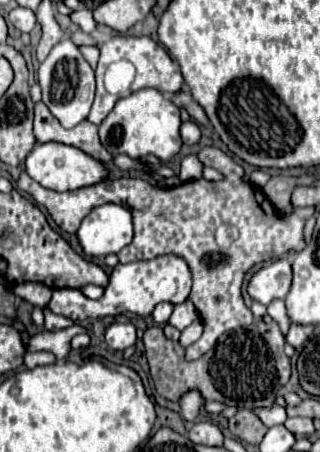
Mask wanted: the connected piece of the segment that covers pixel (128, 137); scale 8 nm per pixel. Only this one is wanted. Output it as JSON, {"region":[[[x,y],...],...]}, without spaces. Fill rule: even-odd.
{"region":[[[143,88],[143,90],[133,92],[127,98],[121,98],[115,104],[115,108],[99,126],[99,138],[111,156],[127,154],[131,158],[145,158],[153,154],[159,160],[167,162],[183,146],[179,128],[181,128],[179,108],[155,88]]]}

